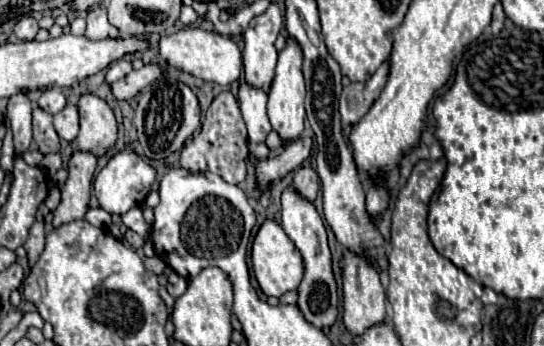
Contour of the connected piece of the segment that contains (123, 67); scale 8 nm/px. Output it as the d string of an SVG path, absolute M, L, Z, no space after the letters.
M117 59L117 61L111 65L111 69L107 71L105 81L111 85L113 81L117 81L117 79L125 77L125 73L129 73L129 71L131 71L131 63L129 63L129 61L125 61L125 59Z

